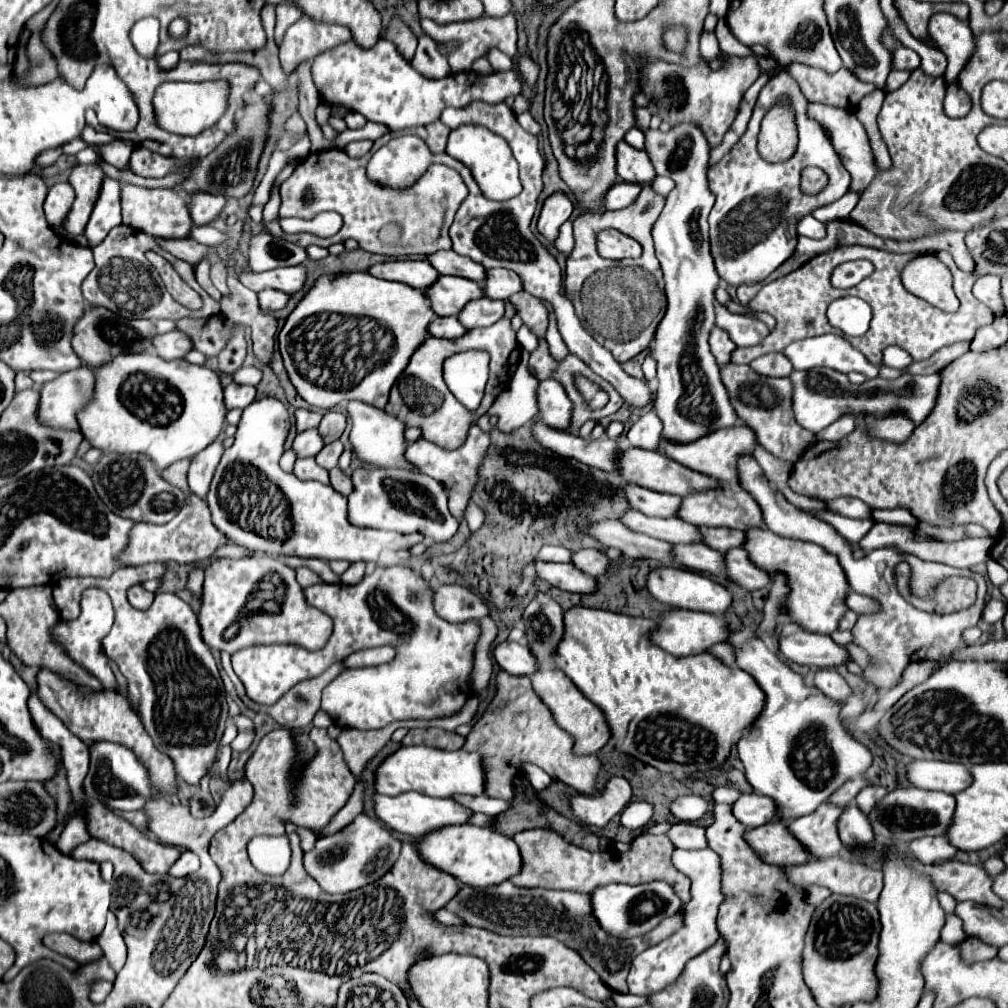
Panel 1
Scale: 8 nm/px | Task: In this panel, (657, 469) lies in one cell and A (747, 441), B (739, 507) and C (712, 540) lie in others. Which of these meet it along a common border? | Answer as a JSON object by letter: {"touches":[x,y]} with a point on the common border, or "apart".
{"A":{"touches":[688,467]},"B":{"touches":[701,491]},"C":"apart"}

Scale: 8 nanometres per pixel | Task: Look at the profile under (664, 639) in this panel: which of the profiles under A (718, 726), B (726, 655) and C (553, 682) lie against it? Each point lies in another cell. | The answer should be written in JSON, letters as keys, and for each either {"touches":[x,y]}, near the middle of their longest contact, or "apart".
{"A":{"touches":[666,650]},"B":{"touches":[717,643]},"C":"apart"}

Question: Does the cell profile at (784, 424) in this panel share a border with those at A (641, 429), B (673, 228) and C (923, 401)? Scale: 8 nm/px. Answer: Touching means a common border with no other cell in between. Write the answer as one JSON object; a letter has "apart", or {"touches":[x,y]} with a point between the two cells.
{"A":"apart","B":{"touches":[728,395]},"C":{"touches":[793,410]}}

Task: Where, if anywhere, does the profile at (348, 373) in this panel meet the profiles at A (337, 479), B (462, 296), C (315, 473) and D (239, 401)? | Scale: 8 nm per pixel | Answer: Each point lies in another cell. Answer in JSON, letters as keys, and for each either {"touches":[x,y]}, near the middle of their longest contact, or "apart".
{"A":"apart","B":{"touches":[430,303]},"C":"apart","D":"apart"}

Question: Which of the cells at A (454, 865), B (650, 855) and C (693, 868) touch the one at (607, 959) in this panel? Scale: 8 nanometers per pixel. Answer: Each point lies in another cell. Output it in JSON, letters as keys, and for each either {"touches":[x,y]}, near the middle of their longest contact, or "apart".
{"A":{"touches":[485,887]},"B":{"touches":[548,888]},"C":{"touches":[661,940]}}

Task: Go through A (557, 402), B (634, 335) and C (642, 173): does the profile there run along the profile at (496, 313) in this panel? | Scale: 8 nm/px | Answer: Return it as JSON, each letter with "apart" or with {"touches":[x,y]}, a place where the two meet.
{"A":"apart","B":"apart","C":"apart"}

